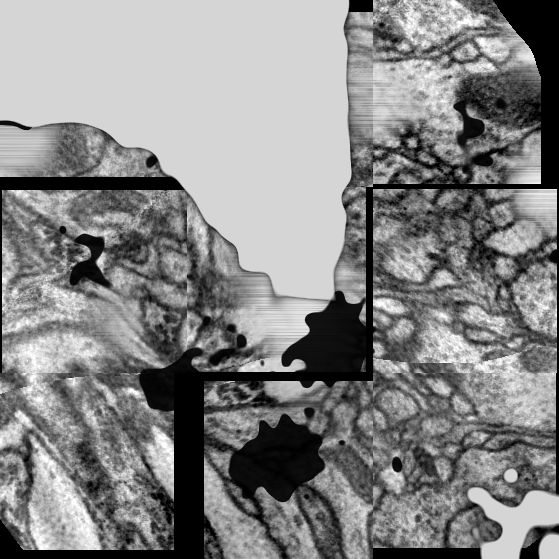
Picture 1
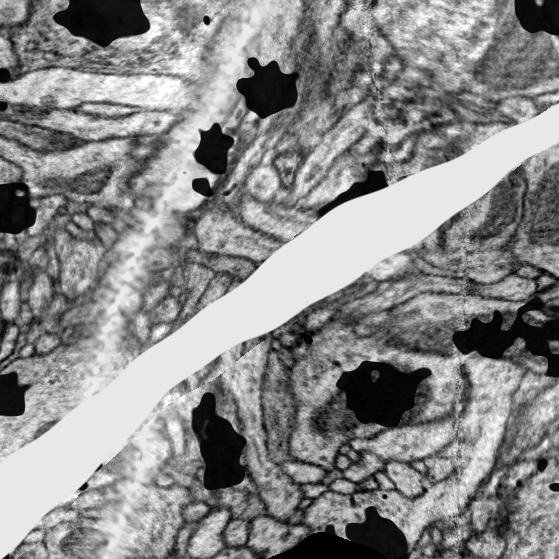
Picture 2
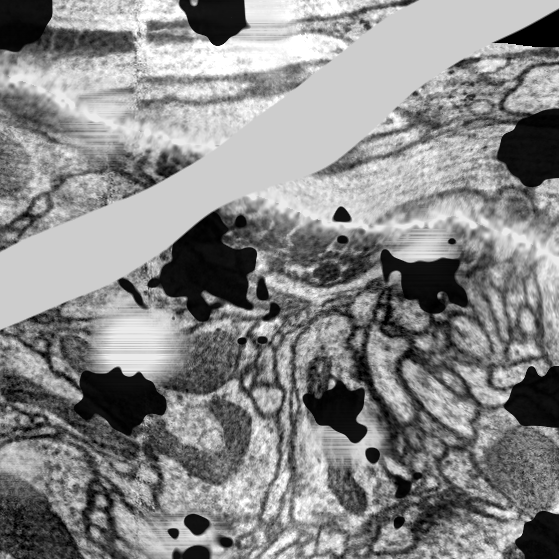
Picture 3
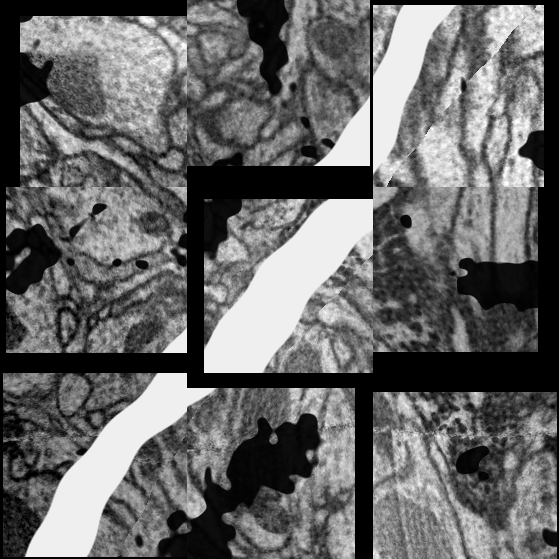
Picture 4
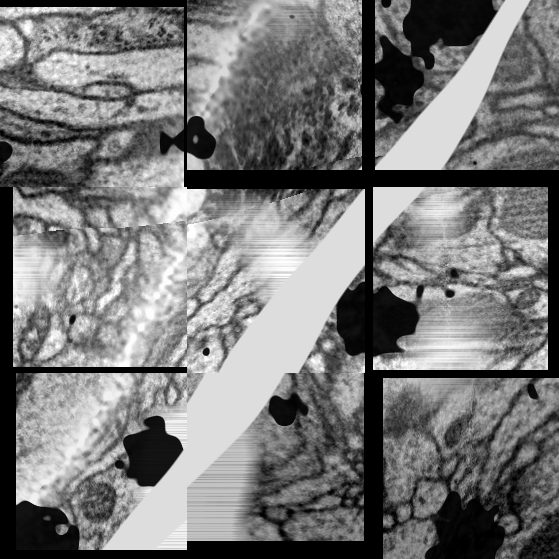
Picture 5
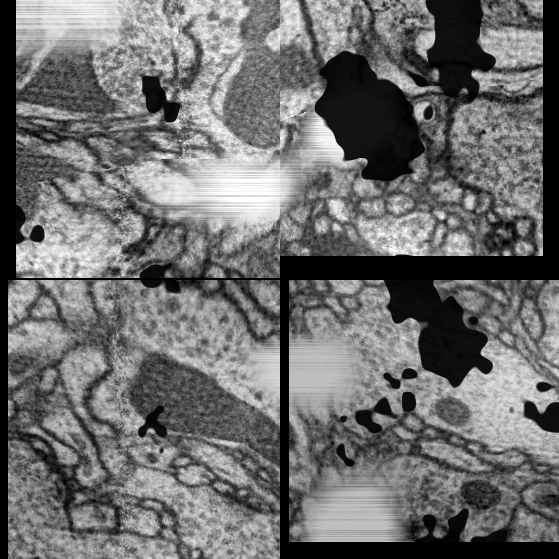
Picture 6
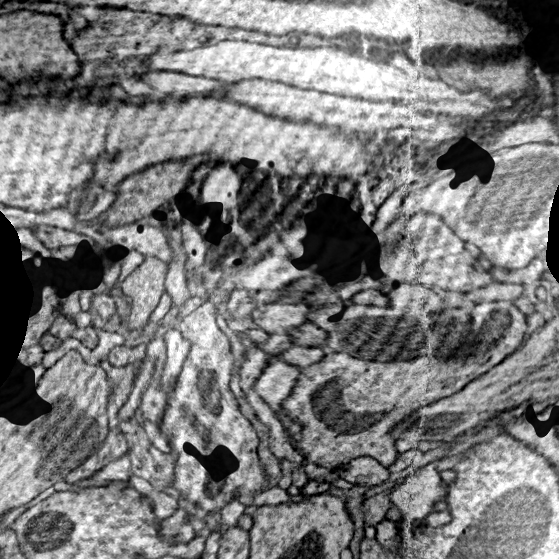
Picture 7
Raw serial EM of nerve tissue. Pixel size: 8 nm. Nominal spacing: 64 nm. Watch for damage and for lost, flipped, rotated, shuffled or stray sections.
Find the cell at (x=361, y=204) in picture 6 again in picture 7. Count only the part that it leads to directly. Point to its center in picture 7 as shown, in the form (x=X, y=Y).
(x=147, y=285)

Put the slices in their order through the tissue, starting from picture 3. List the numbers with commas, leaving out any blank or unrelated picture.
3, 7, 4, 5, 1, 2, 6

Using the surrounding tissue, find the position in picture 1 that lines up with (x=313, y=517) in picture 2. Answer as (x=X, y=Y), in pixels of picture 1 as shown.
(x=457, y=153)

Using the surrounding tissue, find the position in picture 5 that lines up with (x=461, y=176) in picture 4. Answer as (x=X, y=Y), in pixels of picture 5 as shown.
(x=149, y=124)

